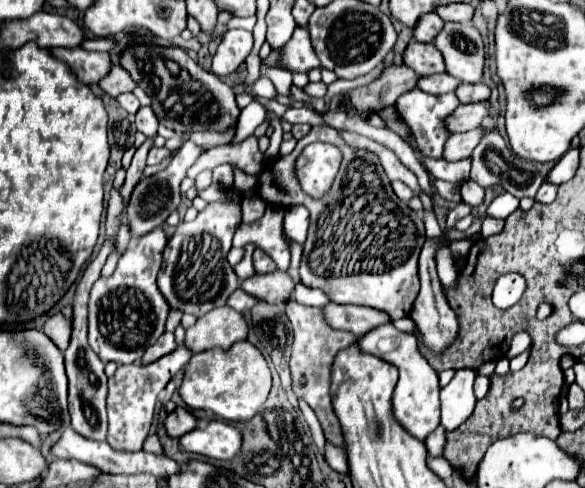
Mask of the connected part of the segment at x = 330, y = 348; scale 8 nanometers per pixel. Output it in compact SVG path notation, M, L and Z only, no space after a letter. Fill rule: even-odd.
M289 297L285 305L285 313L293 325L293 331L295 331L295 341L293 341L293 355L291 355L291 375L293 375L293 381L295 381L295 395L301 395L309 407L315 411L315 415L319 417L321 421L321 427L323 427L323 433L325 433L325 439L343 447L343 437L341 437L341 427L339 427L339 421L333 413L333 407L331 407L331 397L329 397L329 367L333 363L333 357L337 351L341 351L343 347L347 347L347 343L351 345L355 341L353 333L347 333L347 331L335 331L327 325L327 321L323 321L323 309L321 307L305 307L301 303L295 301L295 297ZM299 377L305 377L305 385L303 389L299 389L297 381Z

